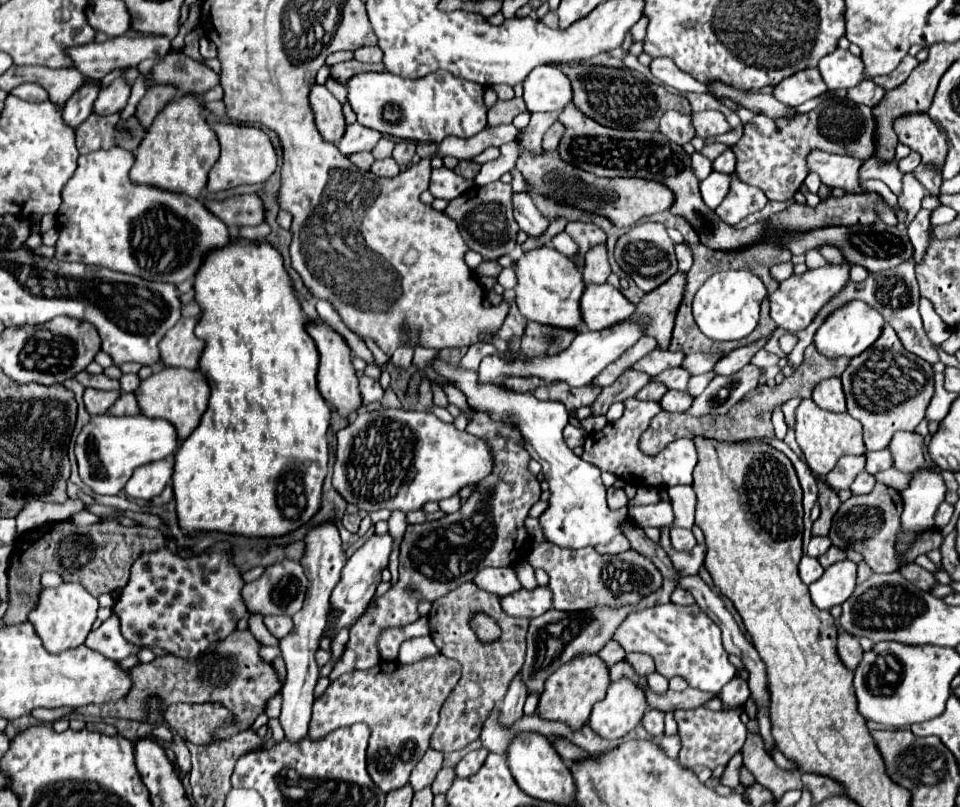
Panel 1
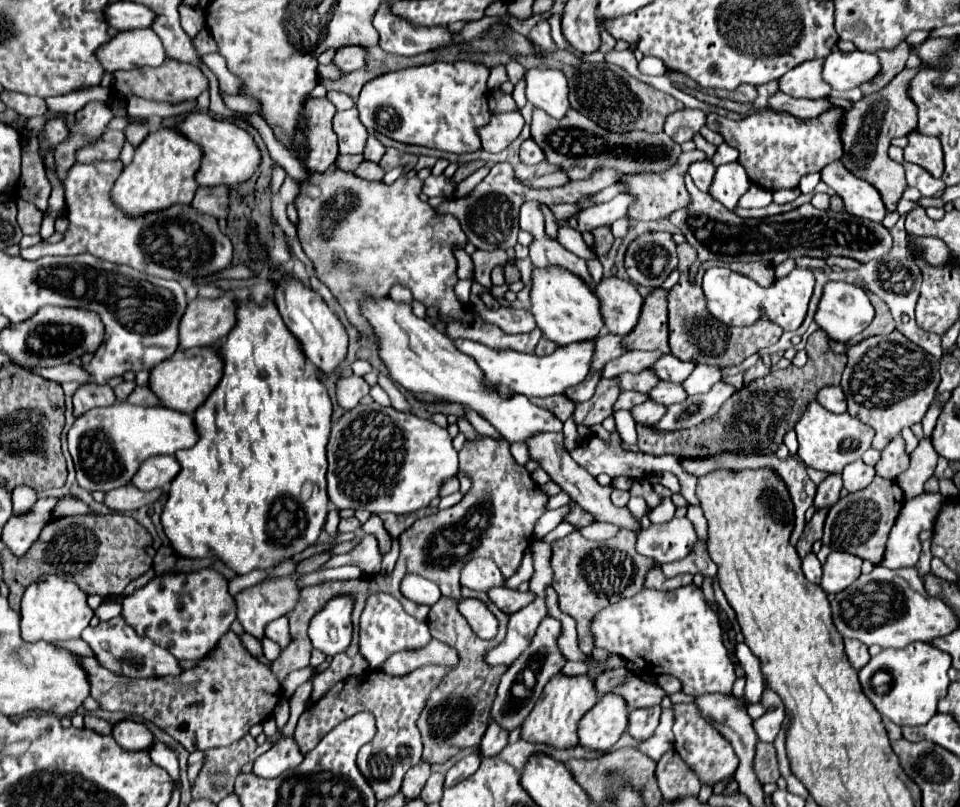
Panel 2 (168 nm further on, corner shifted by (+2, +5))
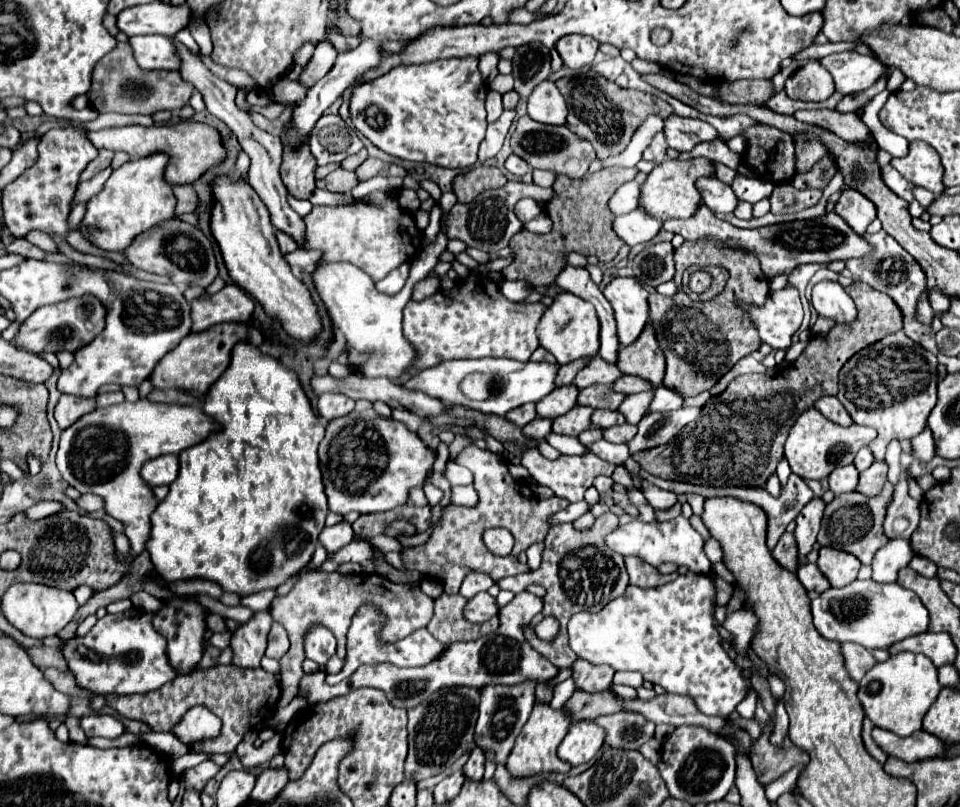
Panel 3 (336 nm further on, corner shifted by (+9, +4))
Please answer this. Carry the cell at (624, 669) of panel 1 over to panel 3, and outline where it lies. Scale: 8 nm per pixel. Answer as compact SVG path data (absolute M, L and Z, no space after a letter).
M613 687L595 693L577 689L571 695L571 699L565 703L565 707L571 711L573 721L581 721L581 719L597 719L601 715L623 711L623 701L613 691Z

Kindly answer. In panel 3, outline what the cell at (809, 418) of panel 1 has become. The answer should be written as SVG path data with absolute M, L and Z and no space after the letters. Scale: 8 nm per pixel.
M811 407L791 427L789 437L785 441L785 457L791 465L791 471L797 473L799 477L803 477L803 479L823 479L833 469L853 463L857 451L861 447L869 445L875 435L877 433L871 427L863 427L863 425L855 425L855 423L849 425L849 427L841 427L841 425L829 421L827 417L823 417L815 407Z

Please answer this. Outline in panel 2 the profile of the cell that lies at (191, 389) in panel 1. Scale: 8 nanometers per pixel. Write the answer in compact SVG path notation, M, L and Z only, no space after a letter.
M200 346L200 350L178 350L172 358L160 362L150 372L150 388L160 396L162 406L194 414L196 408L210 396L222 378L222 356L218 346Z

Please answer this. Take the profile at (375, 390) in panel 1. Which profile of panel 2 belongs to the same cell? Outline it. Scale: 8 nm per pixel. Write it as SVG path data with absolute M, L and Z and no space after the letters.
M350 376L336 380L336 402L344 410L352 410L358 406L360 398L370 392L370 386L364 378Z

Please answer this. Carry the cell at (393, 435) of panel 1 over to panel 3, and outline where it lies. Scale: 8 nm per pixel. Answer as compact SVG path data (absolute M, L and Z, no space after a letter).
M365 409L361 413L351 411L349 415L331 419L325 431L325 439L319 445L319 467L323 473L323 485L325 485L325 495L329 499L329 511L333 513L383 513L391 511L395 507L407 505L409 503L409 491L413 487L421 487L427 479L429 469L435 463L437 453L423 443L423 439L415 433L409 431L405 423L387 419L375 413L375 409Z

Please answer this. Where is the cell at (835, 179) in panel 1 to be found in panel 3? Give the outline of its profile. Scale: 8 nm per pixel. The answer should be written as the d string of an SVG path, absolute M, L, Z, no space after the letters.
M855 189L841 191L841 197L835 203L835 213L843 217L859 235L863 235L867 225L877 217L873 203Z

